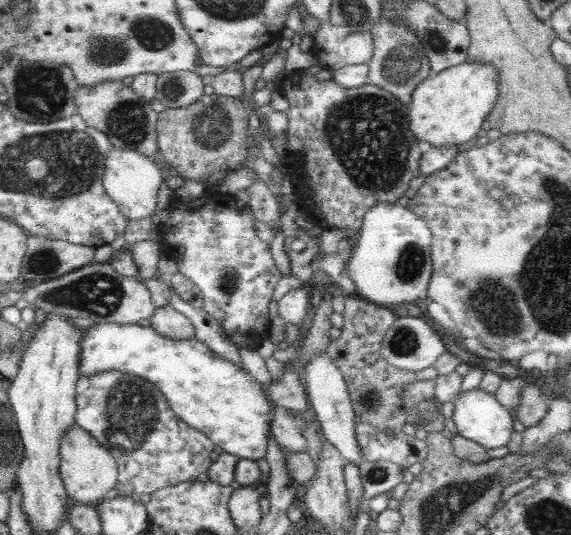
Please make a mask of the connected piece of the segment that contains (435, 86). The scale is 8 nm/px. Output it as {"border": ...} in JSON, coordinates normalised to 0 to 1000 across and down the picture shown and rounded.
{"border":[[[820,114],[757,138],[739,151],[723,172],[723,189],[718,194],[716,209],[718,236],[732,262],[750,265],[753,271],[788,275],[813,269],[823,258],[830,258],[834,247],[841,243],[841,236],[849,236],[844,221],[851,221],[869,194],[876,176],[872,153],[876,153],[876,146],[870,146],[870,131],[860,120]]]}

